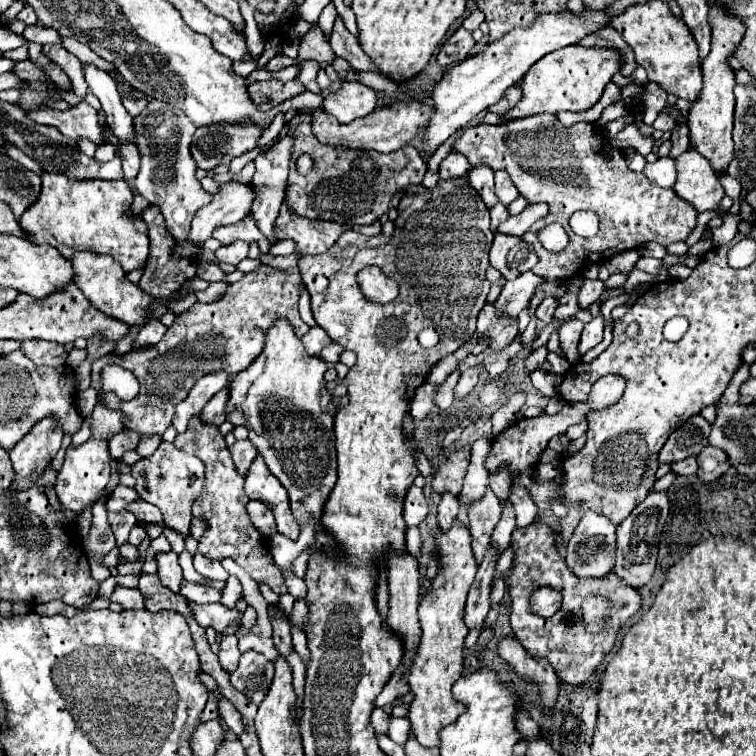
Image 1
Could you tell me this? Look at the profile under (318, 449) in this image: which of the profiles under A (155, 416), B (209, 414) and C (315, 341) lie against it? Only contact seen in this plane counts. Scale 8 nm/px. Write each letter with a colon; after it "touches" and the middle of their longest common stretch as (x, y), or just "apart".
A: touches (264, 341)
B: touches (226, 402)
C: touches (306, 350)

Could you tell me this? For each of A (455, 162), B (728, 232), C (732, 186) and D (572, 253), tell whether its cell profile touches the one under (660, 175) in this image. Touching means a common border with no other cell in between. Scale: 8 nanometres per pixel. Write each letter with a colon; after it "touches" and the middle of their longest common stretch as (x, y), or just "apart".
A: apart
B: apart
C: apart
D: touches (653, 183)

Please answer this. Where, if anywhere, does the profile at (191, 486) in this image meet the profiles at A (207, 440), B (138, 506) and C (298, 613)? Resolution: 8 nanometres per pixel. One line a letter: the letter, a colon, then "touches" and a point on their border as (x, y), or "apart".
A: touches (204, 472)
B: touches (154, 505)
C: apart

